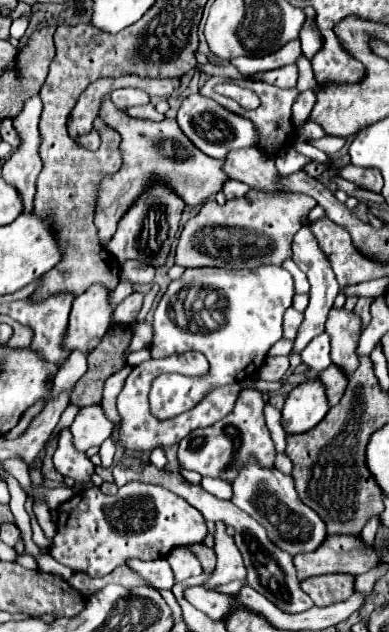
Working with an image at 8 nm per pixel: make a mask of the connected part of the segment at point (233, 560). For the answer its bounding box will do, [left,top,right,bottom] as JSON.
[203,523,247,589]

